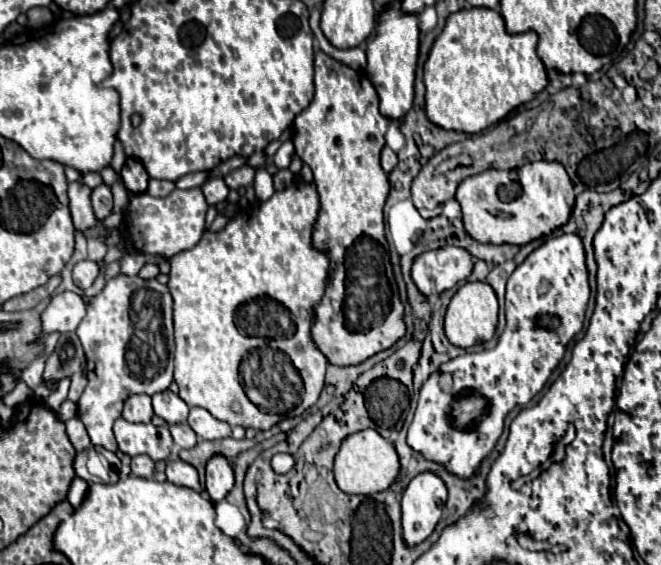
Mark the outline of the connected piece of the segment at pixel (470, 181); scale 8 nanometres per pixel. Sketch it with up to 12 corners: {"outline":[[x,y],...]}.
{"outline":[[559,162],[459,184],[471,238],[523,246],[567,224]]}

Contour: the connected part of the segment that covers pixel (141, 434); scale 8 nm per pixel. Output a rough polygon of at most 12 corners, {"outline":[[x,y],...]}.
{"outline":[[119,418],[119,450],[167,460],[173,438],[167,426],[131,424]]}

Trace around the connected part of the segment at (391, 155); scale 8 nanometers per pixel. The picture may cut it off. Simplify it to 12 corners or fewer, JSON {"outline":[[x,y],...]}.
{"outline":[[387,146],[381,152],[381,166],[391,172],[397,166],[397,154]]}

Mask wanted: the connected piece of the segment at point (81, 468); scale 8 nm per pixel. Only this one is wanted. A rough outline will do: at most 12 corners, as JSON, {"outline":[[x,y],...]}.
{"outline":[[87,450],[75,456],[75,472],[89,484],[95,482],[87,470]]}

